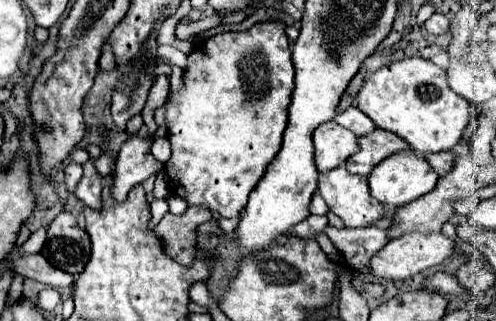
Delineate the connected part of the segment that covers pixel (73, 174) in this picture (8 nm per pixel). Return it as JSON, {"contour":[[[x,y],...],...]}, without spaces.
{"contour":[[[71,162],[71,164],[65,168],[65,182],[67,182],[69,192],[73,192],[73,190],[75,190],[75,182],[79,182],[81,174],[83,174],[81,164],[73,164],[73,162]]]}

